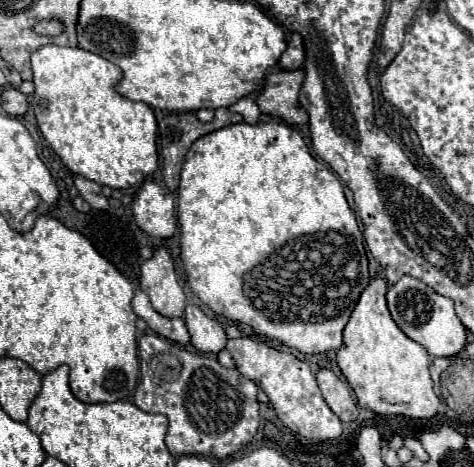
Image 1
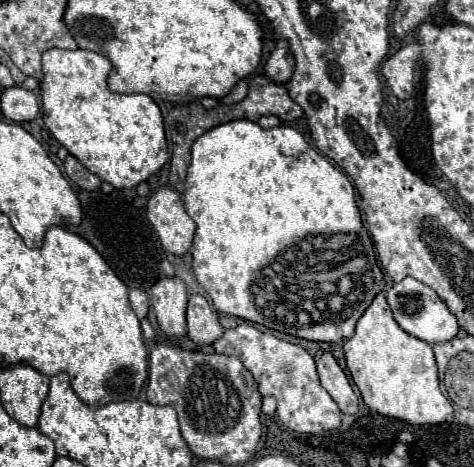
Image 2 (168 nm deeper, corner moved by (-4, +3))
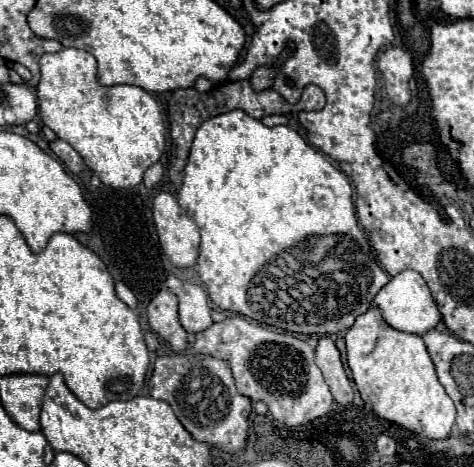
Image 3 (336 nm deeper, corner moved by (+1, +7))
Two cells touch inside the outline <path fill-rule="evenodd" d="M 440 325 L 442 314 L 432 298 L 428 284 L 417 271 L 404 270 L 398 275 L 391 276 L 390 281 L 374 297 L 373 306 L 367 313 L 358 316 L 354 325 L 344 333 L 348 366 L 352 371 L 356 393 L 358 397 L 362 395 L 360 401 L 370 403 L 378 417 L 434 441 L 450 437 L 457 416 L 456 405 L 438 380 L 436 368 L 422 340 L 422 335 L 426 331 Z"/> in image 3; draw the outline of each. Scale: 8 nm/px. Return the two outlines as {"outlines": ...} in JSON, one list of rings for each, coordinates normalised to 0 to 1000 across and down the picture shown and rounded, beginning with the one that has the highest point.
{"outlines":[[[[852,578],[840,589],[825,591],[823,602],[789,636],[787,655],[802,666],[810,690],[852,713],[890,719],[899,709],[932,696],[932,672],[911,638],[903,608],[890,589],[873,578]]],[[[783,655],[774,670],[751,681],[751,690],[726,713],[728,741],[734,752],[734,784],[747,812],[751,842],[764,846],[759,859],[781,863],[789,884],[823,906],[835,906],[869,927],[890,936],[928,944],[949,936],[964,880],[954,854],[924,814],[920,788],[914,782],[890,719],[852,713],[823,700],[802,672],[793,655]]]]}

